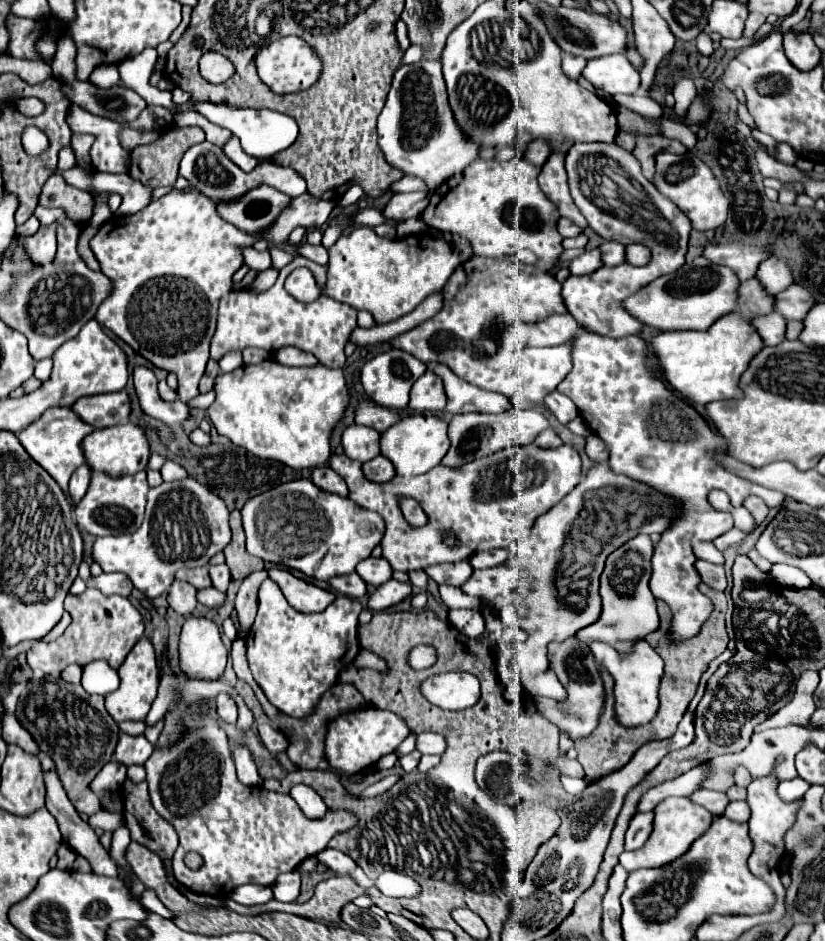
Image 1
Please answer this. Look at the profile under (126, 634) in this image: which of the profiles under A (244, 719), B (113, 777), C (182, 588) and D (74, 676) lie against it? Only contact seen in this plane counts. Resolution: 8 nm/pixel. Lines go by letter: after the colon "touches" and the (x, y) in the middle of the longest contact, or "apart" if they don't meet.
A: apart
B: apart
C: apart
D: touches (72, 664)

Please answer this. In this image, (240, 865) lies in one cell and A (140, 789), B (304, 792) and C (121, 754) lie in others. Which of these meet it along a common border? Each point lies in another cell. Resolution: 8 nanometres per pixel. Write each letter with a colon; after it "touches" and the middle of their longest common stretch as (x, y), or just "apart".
A: touches (167, 820)
B: touches (303, 811)
C: touches (149, 755)

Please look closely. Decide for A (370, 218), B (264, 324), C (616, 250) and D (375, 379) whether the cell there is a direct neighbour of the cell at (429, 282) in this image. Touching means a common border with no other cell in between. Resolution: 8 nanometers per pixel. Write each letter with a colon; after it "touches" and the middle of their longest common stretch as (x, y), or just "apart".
A: touches (365, 225)
B: touches (318, 285)
C: apart
D: apart

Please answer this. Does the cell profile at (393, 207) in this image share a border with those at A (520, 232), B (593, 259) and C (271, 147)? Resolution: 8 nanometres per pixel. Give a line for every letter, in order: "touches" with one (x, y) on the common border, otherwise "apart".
A: touches (425, 205)
B: apart
C: apart

